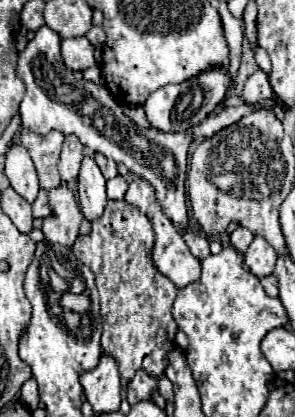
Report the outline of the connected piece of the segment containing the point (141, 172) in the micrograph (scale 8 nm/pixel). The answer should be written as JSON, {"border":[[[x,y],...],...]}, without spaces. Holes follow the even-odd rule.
{"border":[[[42,26],[34,38],[28,42],[24,52],[18,54],[16,74],[26,84],[26,94],[20,102],[20,120],[22,128],[34,134],[48,134],[50,130],[58,130],[62,134],[74,134],[90,152],[100,152],[114,162],[124,164],[132,174],[148,180],[156,192],[156,200],[162,206],[162,212],[176,224],[180,230],[188,228],[188,214],[186,214],[186,154],[190,142],[198,138],[208,138],[220,132],[222,128],[238,122],[242,116],[250,114],[252,106],[228,106],[216,116],[204,118],[200,124],[192,126],[186,132],[160,132],[156,128],[138,128],[126,114],[124,106],[116,102],[116,98],[106,90],[102,84],[76,80],[72,70],[68,70],[60,56],[60,36],[52,32],[48,26]],[[92,96],[98,100],[98,108],[80,106],[80,102]]]}

